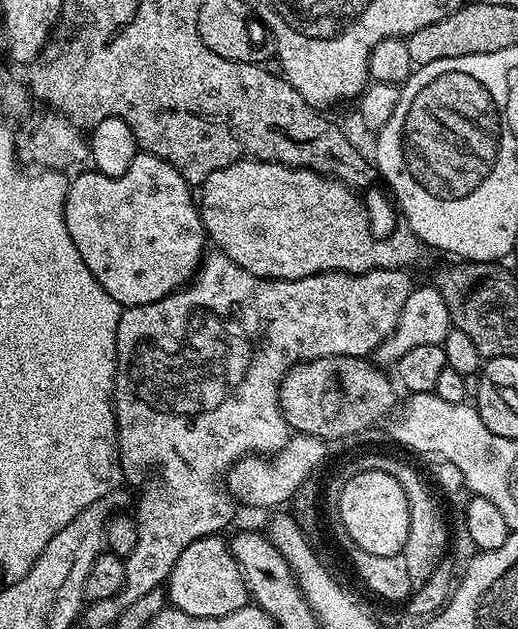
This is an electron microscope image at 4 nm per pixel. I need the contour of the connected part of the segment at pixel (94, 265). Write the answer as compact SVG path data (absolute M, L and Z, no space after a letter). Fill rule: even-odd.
M139 153L132 161L132 165L128 165L128 173L124 173L120 177L108 177L99 171L87 169L83 175L78 175L75 179L69 180L66 188L66 208L64 209L68 233L72 237L76 249L80 249L80 257L84 257L84 265L88 265L88 273L92 273L92 277L96 277L96 281L100 281L104 293L108 293L108 297L112 297L112 301L116 301L123 309L148 305L152 301L160 301L171 295L173 291L187 286L190 280L194 278L204 258L204 252L207 250L208 236L202 228L202 217L199 208L195 206L195 196L193 199L190 196L190 191L192 191L191 184L186 183L182 174L172 165L168 165L168 161L145 153Z

